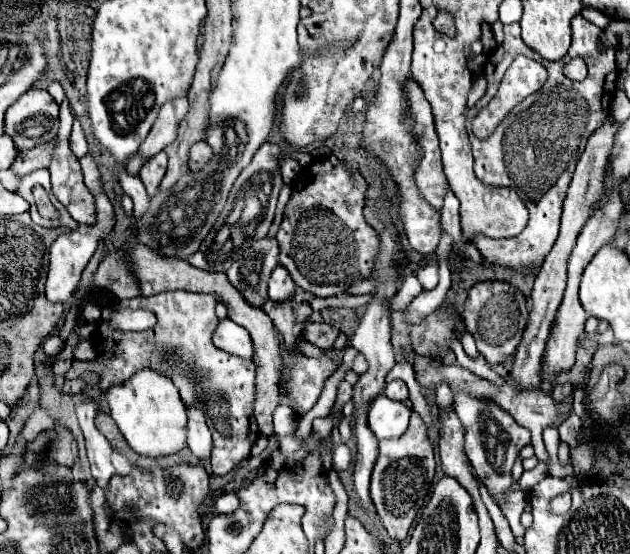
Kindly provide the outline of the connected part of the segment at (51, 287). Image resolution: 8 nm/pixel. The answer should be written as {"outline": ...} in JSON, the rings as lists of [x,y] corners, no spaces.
{"outline":[[[100,193],[96,197],[96,209],[98,209],[98,221],[96,225],[80,225],[78,229],[64,233],[60,237],[56,237],[56,241],[50,247],[50,263],[48,263],[48,279],[46,279],[46,299],[52,303],[66,303],[72,293],[76,291],[82,271],[88,265],[90,257],[94,255],[100,237],[106,237],[112,227],[114,227],[114,211],[112,211],[112,203],[106,197],[106,193]]]}

